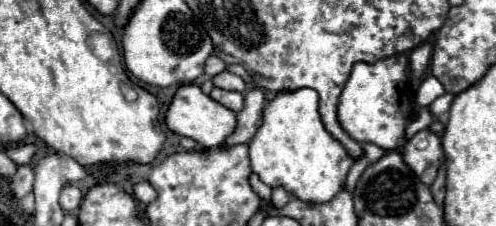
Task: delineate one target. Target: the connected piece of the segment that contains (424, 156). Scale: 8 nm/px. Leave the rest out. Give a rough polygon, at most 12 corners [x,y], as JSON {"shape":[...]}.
{"shape":[[417,132],[403,148],[409,168],[427,186],[445,164],[441,138]]}

